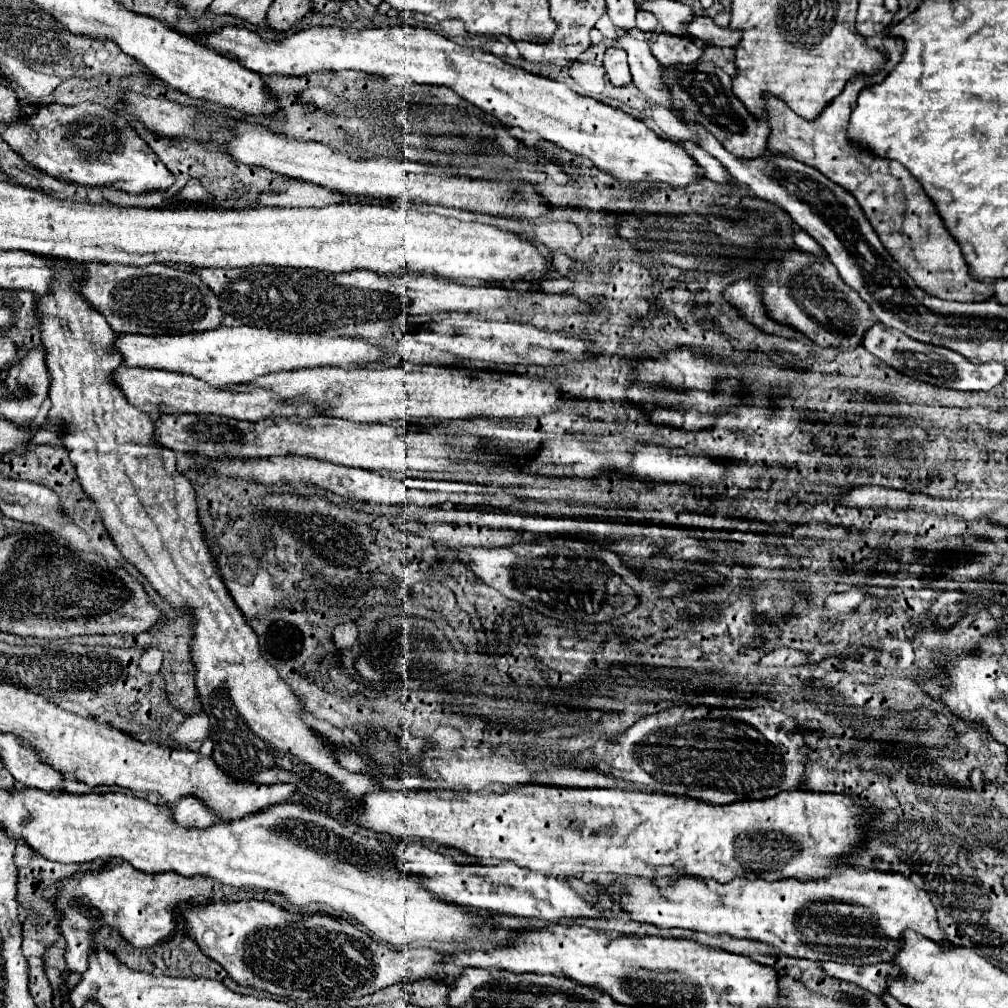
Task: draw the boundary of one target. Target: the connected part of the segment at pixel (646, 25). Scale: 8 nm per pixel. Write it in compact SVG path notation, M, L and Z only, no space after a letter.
M638 10L638 14L636 14L636 28L638 28L638 30L650 32L650 30L654 30L656 26L658 26L658 20L656 20L650 12Z

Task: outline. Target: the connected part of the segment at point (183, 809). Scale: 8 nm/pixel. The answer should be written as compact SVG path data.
M180 798L174 804L168 806L170 814L174 814L174 822L178 822L178 826L190 826L190 828L208 828L212 824L218 822L218 818L214 818L214 814L198 800L198 798Z

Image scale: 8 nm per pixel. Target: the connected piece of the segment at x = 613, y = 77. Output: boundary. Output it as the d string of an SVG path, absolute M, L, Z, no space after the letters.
M608 48L604 54L604 70L614 86L628 86L632 82L626 52L620 48Z

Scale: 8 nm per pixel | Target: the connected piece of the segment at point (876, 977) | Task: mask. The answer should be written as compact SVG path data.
M822 962L822 968L826 974L852 982L874 996L882 998L882 994L888 990L886 982L890 980L890 974L898 974L894 966L888 964L876 964L876 966L852 966L852 964L838 964L838 962Z

